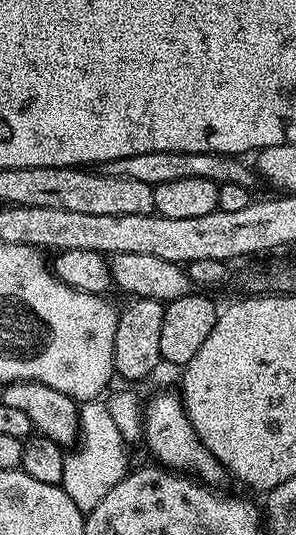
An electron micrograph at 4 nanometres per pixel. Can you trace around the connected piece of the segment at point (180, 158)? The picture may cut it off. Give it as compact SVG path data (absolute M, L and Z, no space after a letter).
M173 149L170 151L155 151L154 153L138 153L134 157L122 157L103 164L102 171L106 175L121 175L134 177L134 181L146 181L152 188L163 185L166 181L178 181L182 177L204 177L206 181L218 184L229 183L246 188L255 188L258 176L251 166L244 164L243 158L235 155L219 155L209 151L190 151Z

